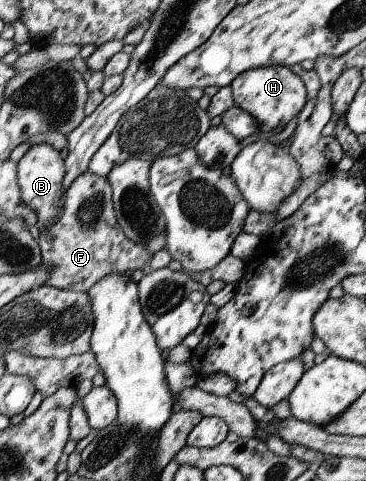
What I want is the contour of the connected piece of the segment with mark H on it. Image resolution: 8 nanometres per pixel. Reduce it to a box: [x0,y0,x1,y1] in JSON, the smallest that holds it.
[230,66,309,137]

